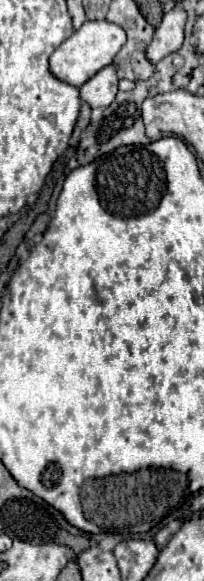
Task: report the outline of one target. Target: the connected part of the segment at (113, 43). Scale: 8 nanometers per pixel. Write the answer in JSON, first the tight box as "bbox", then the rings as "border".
{"bbox":[50,20,126,88],"border":[[[86,20],[80,30],[76,30],[68,40],[64,40],[54,50],[54,54],[50,56],[50,72],[58,80],[80,88],[86,80],[90,80],[96,72],[100,72],[112,62],[112,56],[116,56],[116,52],[124,46],[124,42],[126,42],[126,32],[118,24],[106,20],[100,22]]]}

